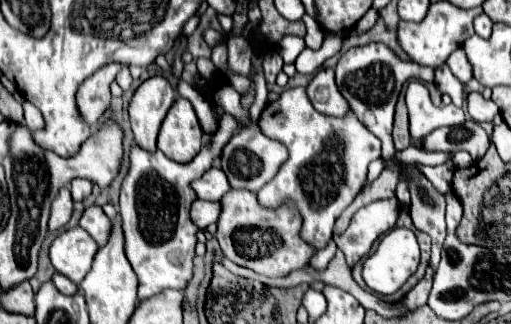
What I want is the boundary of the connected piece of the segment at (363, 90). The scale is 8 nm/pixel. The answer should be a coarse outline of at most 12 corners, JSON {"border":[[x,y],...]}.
{"border":[[382,42],[350,48],[336,84],[390,160],[392,110],[410,78],[434,70]]}

